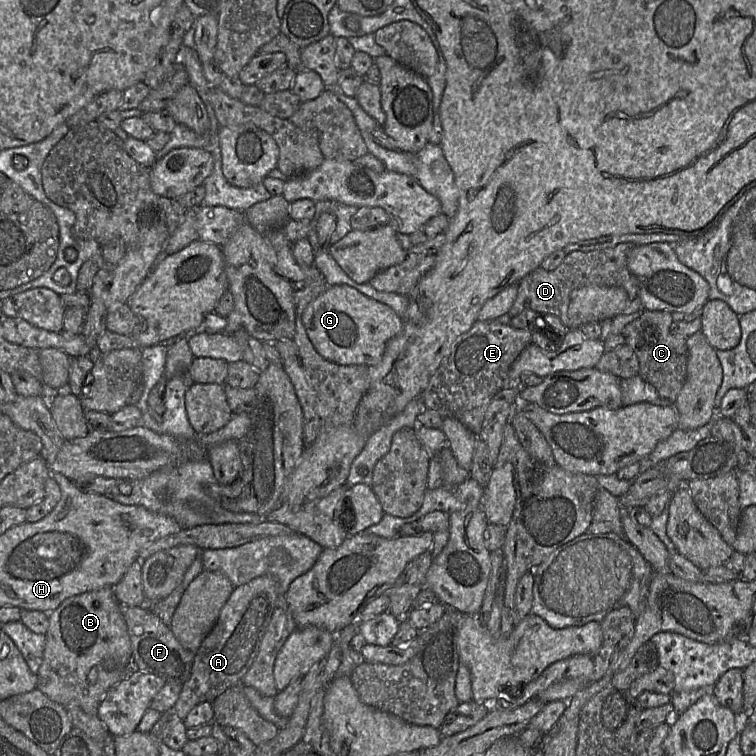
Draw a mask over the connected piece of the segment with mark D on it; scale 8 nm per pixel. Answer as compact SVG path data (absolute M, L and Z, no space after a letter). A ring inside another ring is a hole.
M620 243L612 248L588 252L573 251L566 255L563 262L554 270L538 267L518 282L517 297L508 313L514 317L524 310L557 316L568 327L568 307L573 290L584 286L615 286L625 289L630 299L639 297L638 281L627 267L628 254L633 245Z

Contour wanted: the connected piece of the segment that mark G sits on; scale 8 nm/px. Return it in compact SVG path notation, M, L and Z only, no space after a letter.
M348 285L328 286L303 313L307 335L317 351L339 365L377 365L387 342L403 328L403 319L390 306Z

